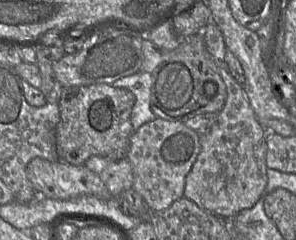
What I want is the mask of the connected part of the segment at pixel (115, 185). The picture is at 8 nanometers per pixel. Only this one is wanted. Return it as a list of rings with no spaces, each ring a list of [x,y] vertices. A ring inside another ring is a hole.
[[[92,156],[84,165],[100,177],[114,198],[133,186],[133,170],[127,157],[109,161],[100,156]]]

